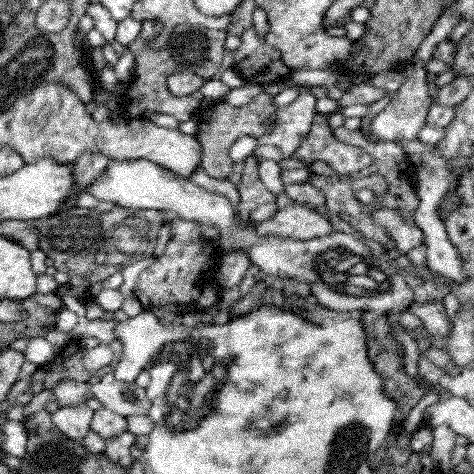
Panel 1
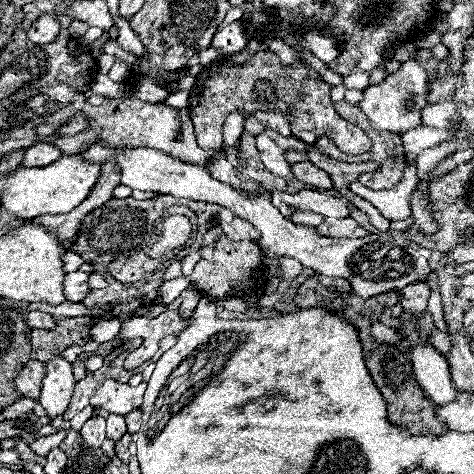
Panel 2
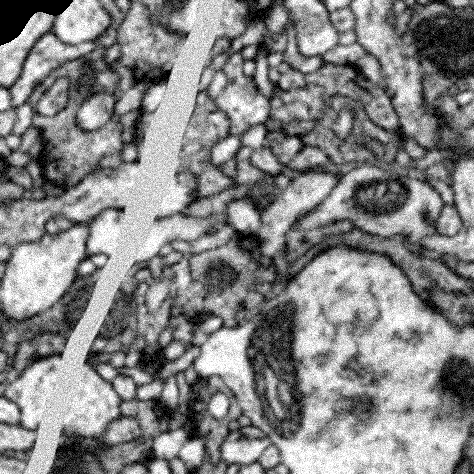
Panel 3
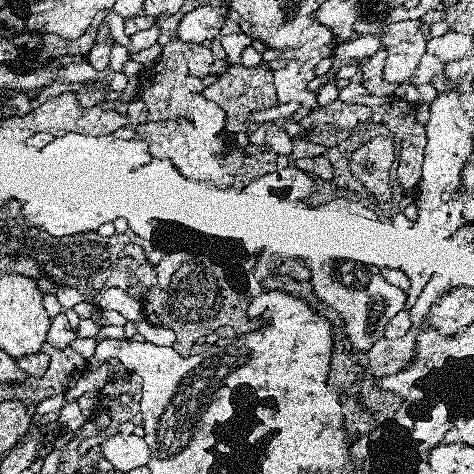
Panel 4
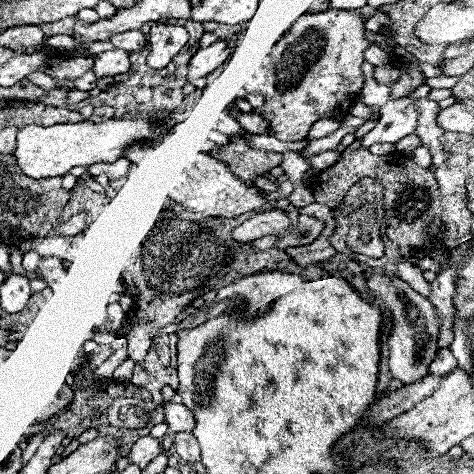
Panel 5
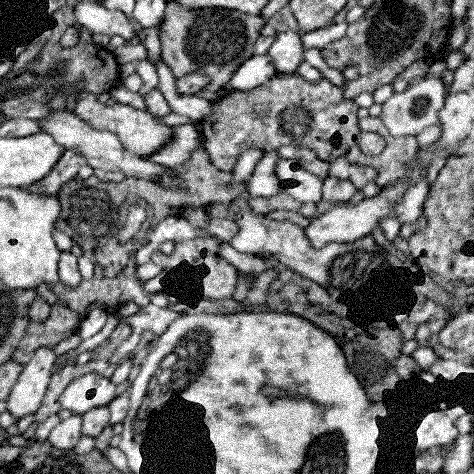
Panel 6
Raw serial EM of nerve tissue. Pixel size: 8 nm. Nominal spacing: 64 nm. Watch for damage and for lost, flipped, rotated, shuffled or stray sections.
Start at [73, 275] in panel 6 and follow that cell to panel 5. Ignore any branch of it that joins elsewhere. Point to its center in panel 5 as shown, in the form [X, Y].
[14, 293]

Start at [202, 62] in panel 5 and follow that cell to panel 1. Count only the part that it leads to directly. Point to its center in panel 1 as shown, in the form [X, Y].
[182, 85]

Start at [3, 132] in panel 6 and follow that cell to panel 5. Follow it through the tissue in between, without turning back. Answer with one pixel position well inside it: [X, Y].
[7, 137]

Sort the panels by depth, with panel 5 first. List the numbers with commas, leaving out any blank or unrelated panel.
5, 4, 3, 1, 2, 6

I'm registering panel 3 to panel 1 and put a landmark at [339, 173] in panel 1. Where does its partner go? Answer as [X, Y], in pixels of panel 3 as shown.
[315, 116]

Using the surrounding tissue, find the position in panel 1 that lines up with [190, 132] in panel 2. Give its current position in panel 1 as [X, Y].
[198, 155]

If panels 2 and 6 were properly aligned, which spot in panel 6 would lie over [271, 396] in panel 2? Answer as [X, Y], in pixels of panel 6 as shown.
[264, 394]

